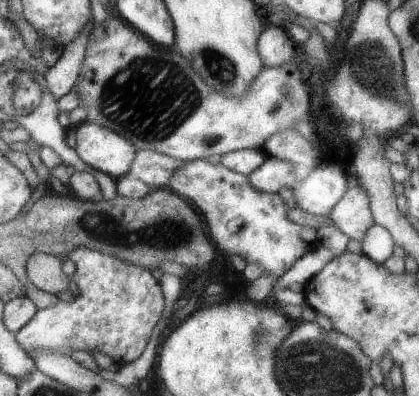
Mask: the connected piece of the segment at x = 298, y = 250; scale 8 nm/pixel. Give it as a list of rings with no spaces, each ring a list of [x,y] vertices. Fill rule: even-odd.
[[[203,158],[183,163],[171,176],[167,188],[184,197],[187,201],[191,201],[203,213],[210,240],[221,253],[239,255],[246,265],[259,265],[263,276],[278,278],[298,259],[301,259],[303,254],[315,250],[321,245],[315,228],[308,225],[300,226],[287,219],[289,207],[282,199],[282,194],[256,190],[246,175],[231,171],[221,163],[211,164]]]

